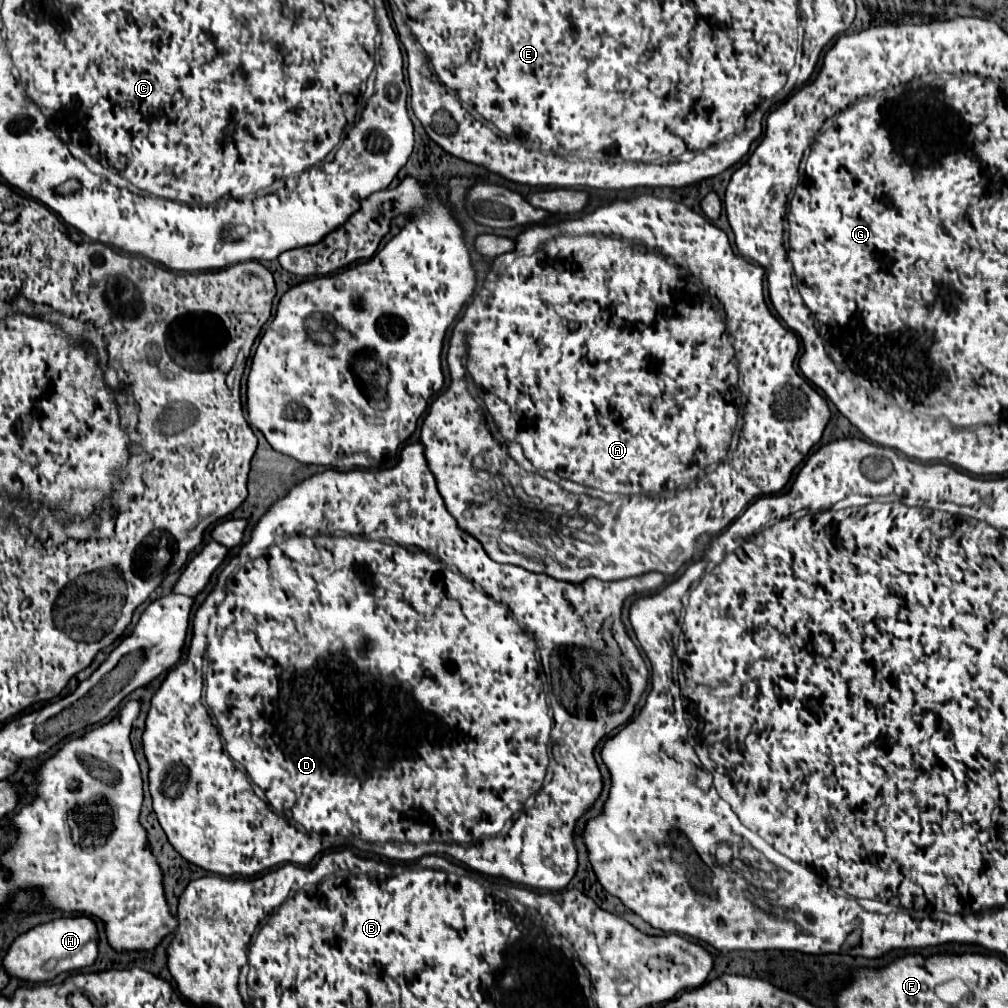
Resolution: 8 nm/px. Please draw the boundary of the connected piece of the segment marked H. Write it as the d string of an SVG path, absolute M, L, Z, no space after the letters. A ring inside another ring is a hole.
M87 916L55 918L47 924L31 928L29 932L17 938L7 950L7 956L3 958L3 970L11 978L33 982L33 984L43 984L43 982L53 980L61 972L73 972L73 970L87 968L95 962L95 958L97 958L97 928L93 920ZM51 958L57 958L57 966L51 972L45 972L43 964Z

